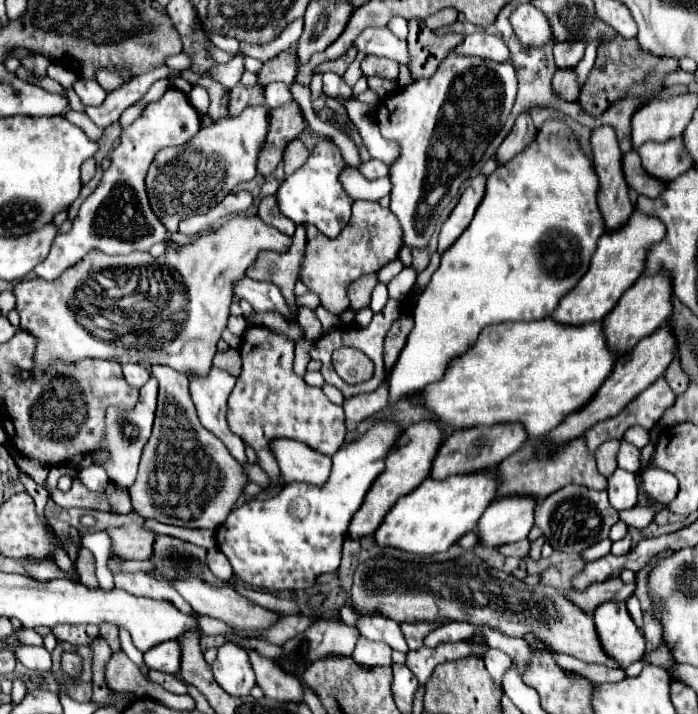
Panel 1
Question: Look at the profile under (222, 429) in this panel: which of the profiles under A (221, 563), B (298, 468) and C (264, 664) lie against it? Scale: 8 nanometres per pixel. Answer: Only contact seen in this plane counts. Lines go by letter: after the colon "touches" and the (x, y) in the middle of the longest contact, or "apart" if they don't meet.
A: apart
B: apart
C: apart

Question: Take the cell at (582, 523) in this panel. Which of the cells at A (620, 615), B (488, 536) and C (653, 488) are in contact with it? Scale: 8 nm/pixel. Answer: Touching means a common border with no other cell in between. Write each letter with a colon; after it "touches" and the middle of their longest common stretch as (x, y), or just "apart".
A: apart
B: touches (533, 513)
C: apart

